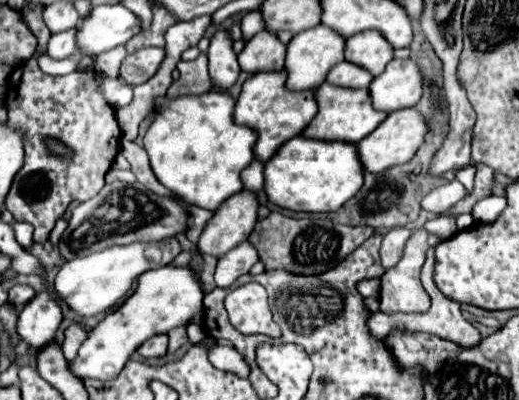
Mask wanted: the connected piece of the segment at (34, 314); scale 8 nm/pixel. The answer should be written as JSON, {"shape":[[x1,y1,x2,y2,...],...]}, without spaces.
{"shape":[[39,293,19,313,17,335,29,349,39,351,53,341,61,319,63,317,57,301,47,293]]}

